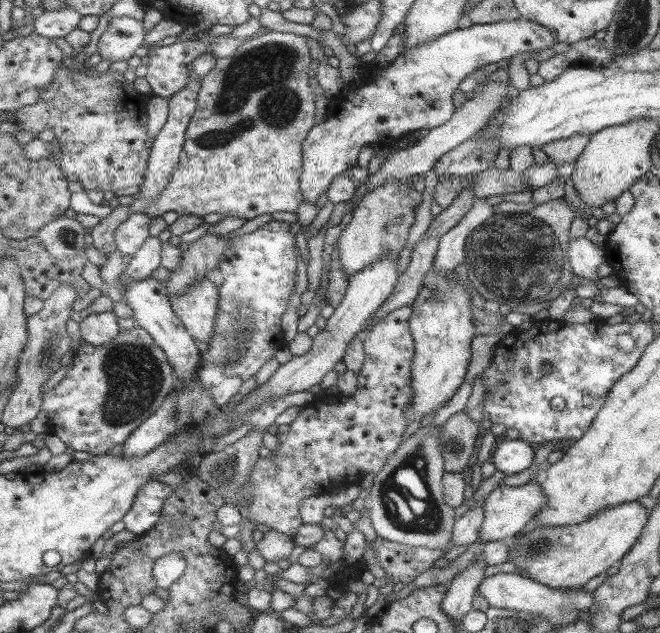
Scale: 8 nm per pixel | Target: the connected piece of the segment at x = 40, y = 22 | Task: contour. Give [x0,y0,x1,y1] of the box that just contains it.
[34,7,82,38]

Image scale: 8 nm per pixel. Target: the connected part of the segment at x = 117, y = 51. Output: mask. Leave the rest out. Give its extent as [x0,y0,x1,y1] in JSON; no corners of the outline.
[97,16,146,63]

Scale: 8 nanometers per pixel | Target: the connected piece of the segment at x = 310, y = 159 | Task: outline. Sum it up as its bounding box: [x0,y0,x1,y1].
[300,17,557,204]

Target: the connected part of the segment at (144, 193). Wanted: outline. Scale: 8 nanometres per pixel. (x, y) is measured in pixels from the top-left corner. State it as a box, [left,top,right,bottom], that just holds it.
[140,53,217,202]

